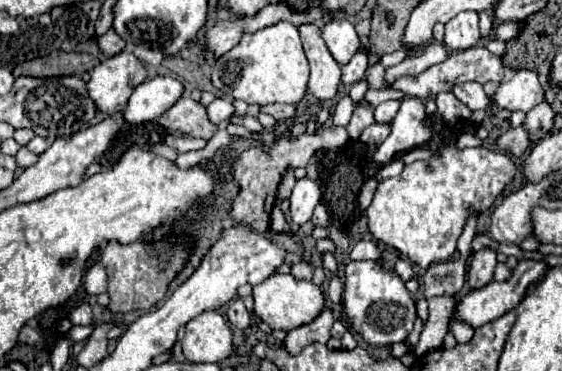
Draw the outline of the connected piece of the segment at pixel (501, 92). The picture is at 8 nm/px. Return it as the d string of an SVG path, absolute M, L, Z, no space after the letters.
M517 71L509 81L501 83L493 95L493 103L509 111L531 111L545 101L543 87L535 71Z

